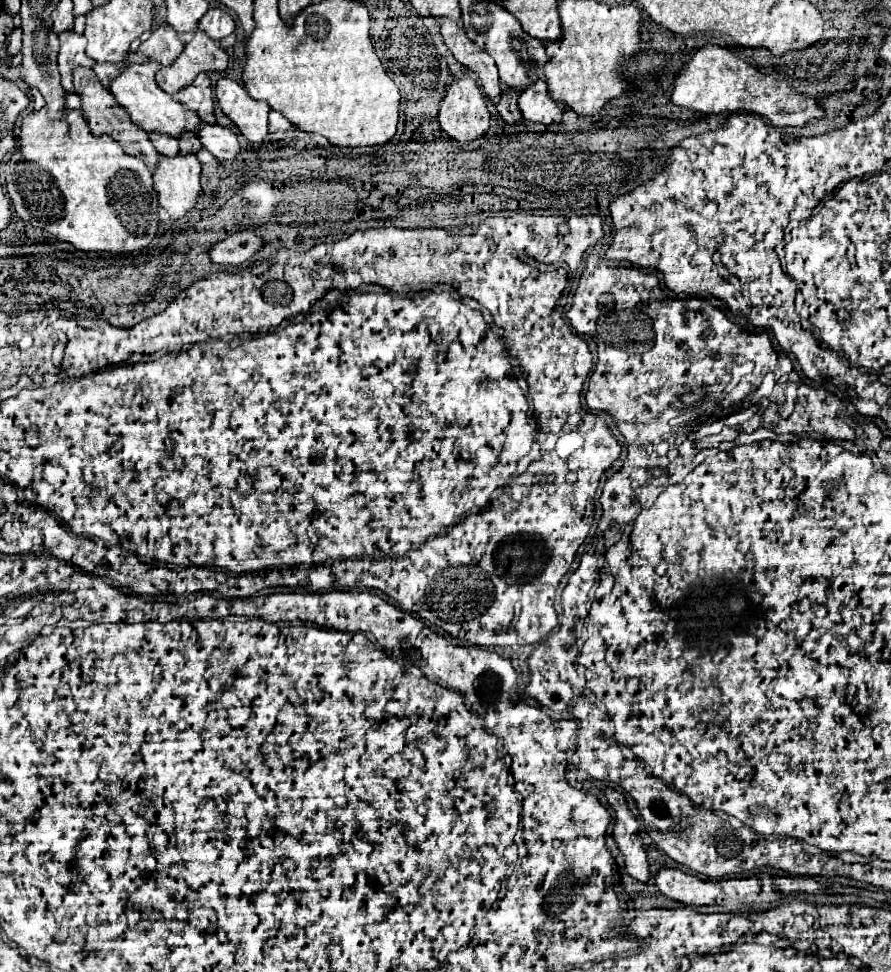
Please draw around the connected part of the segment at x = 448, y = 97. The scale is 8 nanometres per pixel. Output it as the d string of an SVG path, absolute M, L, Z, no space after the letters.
M471 78L455 80L447 88L437 120L441 130L459 144L469 144L485 136L491 114L477 82Z

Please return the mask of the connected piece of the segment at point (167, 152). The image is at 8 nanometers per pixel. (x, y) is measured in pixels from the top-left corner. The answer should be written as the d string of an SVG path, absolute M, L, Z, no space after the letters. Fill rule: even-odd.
M149 134L149 140L161 156L177 156L179 154L179 142L173 142L173 138L165 138L165 134Z

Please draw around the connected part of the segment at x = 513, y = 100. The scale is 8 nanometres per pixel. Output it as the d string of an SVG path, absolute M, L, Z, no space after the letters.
M505 90L501 94L501 102L497 104L497 110L499 110L501 118L507 124L511 124L511 126L513 124L519 124L523 120L523 114L521 114L521 110L517 106L517 98L519 98L519 94L515 90Z

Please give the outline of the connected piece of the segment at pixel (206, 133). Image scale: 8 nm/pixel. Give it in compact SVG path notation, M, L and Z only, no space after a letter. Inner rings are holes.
M219 124L201 126L201 134L197 134L197 138L217 160L235 160L241 152L235 132Z

